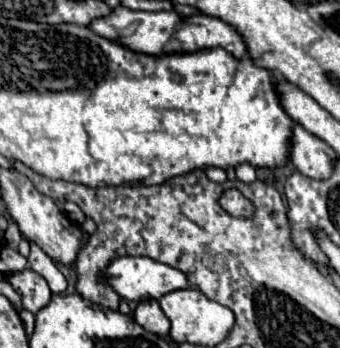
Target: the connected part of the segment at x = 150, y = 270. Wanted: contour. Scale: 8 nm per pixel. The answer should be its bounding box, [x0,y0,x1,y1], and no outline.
[107,256,187,302]

